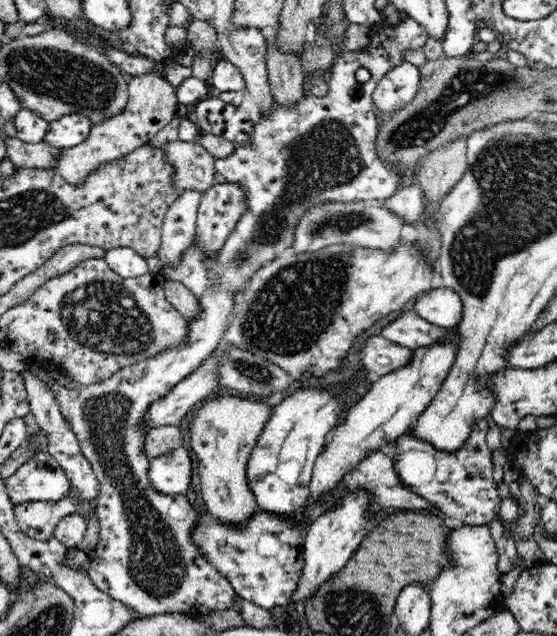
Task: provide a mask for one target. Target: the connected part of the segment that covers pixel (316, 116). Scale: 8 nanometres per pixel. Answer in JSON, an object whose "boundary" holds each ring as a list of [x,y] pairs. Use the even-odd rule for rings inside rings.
{"boundary":[[[406,17],[395,25],[378,21],[369,27],[369,37],[369,47],[338,54],[334,58],[332,79],[328,83],[326,96],[316,97],[305,92],[300,102],[294,106],[280,106],[274,100],[270,114],[254,116],[254,130],[250,144],[247,145],[249,147],[236,148],[226,158],[215,160],[214,169],[224,175],[226,182],[242,185],[249,208],[214,259],[206,259],[194,239],[178,263],[170,267],[163,266],[159,272],[166,280],[182,282],[202,305],[200,314],[193,320],[187,320],[189,332],[184,344],[164,348],[152,358],[130,364],[110,378],[89,385],[82,385],[66,375],[61,379],[52,379],[43,368],[31,365],[31,373],[41,378],[53,392],[62,416],[76,435],[82,454],[90,461],[92,471],[100,483],[95,508],[100,523],[100,538],[87,573],[98,589],[144,617],[164,613],[202,616],[214,610],[232,609],[233,598],[236,596],[232,583],[198,551],[192,541],[190,532],[198,526],[201,515],[192,508],[188,497],[166,495],[154,489],[150,483],[148,476],[151,460],[144,448],[144,440],[149,432],[144,422],[150,404],[164,398],[180,380],[190,376],[219,347],[235,312],[236,296],[246,290],[248,282],[260,268],[276,260],[280,254],[288,253],[296,224],[300,224],[306,211],[324,202],[382,202],[398,193],[402,186],[402,175],[405,172],[388,166],[376,152],[378,115],[373,103],[373,90],[384,75],[405,61],[404,52],[420,50],[426,44],[429,34],[419,22]],[[358,68],[369,70],[371,76],[367,82],[356,81],[354,73]]]}

